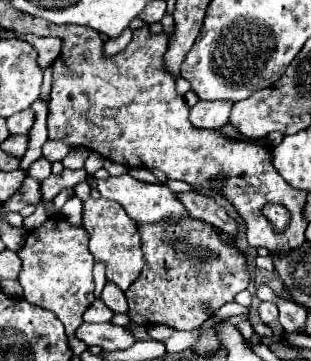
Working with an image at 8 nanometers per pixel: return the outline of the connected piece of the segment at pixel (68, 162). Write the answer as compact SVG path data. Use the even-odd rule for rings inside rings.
M71 148L71 152L63 158L63 166L65 168L80 169L84 166L86 159L90 155L90 150L86 148Z

